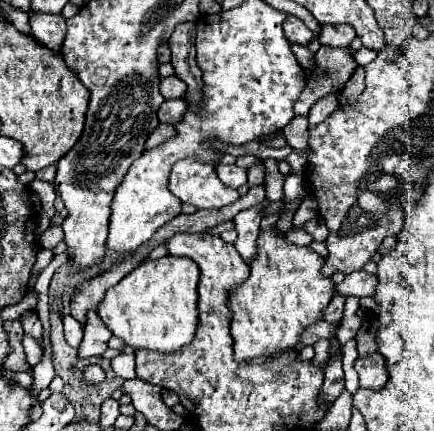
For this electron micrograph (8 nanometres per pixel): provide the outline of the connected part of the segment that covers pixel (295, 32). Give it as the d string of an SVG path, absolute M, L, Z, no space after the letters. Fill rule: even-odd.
M292 14L286 16L286 22L282 24L282 28L284 28L284 36L290 42L296 42L296 44L304 44L306 46L314 38L314 32L308 30L306 24L300 18L292 16Z

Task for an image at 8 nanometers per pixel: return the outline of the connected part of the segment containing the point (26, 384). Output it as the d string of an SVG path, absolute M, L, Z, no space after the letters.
M2 368L2 372L5 376L13 379L23 388L27 390L30 390L30 388L32 388L34 379L31 374L26 373L26 372L14 373L14 372L6 370L5 368Z

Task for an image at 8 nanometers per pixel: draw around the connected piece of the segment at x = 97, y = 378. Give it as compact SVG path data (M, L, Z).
M92 364L92 366L86 366L84 368L84 382L88 384L100 384L104 382L104 370L98 366L98 364Z

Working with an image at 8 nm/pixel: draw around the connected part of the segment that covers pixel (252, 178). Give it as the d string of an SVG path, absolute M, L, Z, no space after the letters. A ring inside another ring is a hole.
M254 164L252 168L248 168L248 186L256 186L256 184L264 184L264 166L262 164Z

